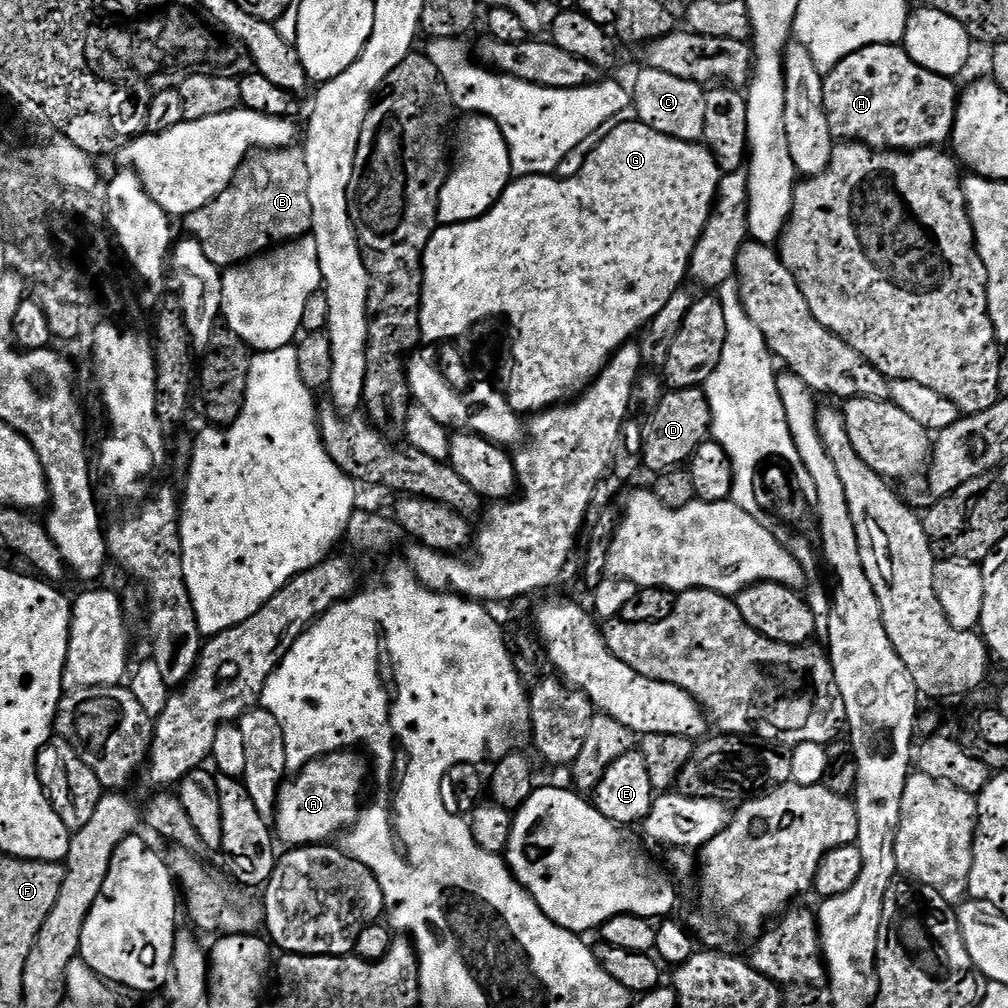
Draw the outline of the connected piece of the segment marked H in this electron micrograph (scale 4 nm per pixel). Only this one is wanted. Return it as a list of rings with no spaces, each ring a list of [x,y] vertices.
[[[875,44],[848,55],[824,76],[823,106],[833,137],[840,142],[859,142],[885,152],[919,152],[921,148],[944,146],[955,128],[959,89],[951,77],[942,76],[914,61],[903,45]]]

